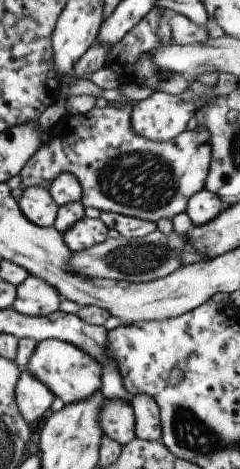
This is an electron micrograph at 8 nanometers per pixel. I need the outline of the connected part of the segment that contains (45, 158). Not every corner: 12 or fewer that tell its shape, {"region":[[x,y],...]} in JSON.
{"region":[[131,106],[63,114],[20,169],[156,223],[204,188],[205,126],[154,142]]}

